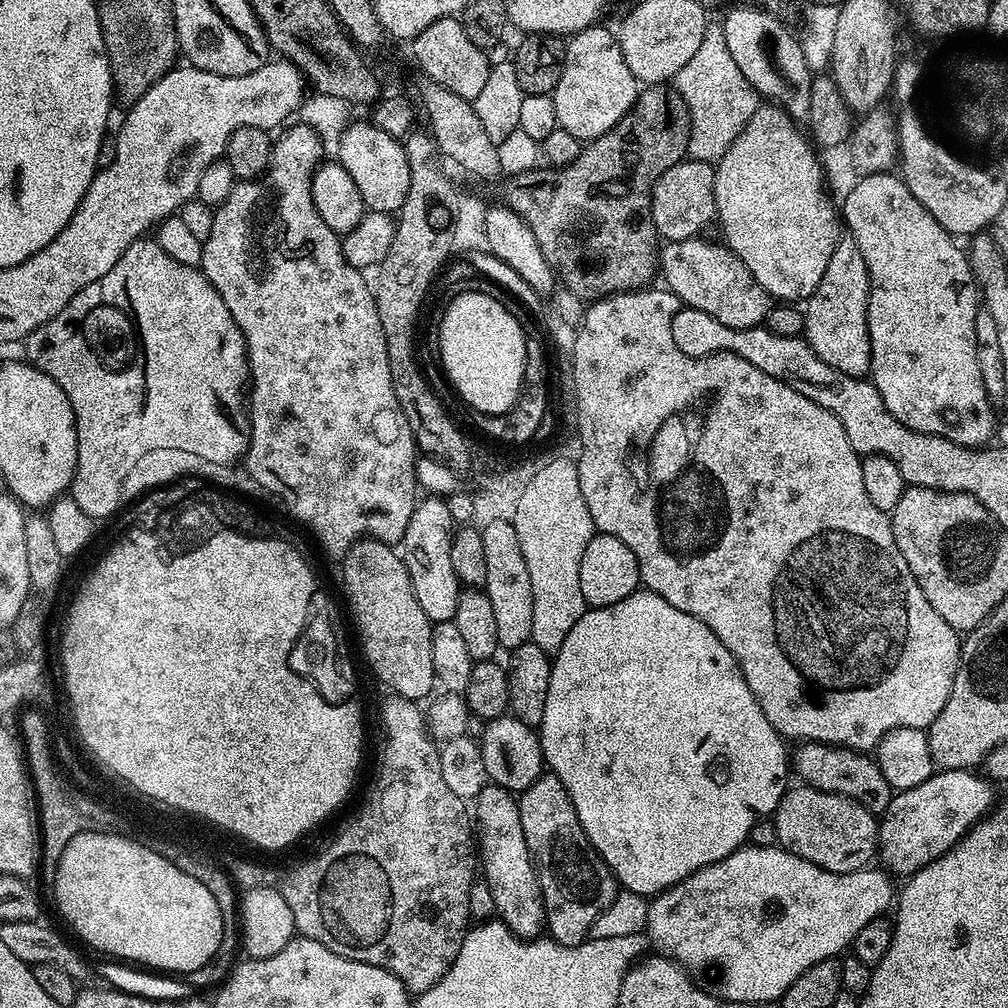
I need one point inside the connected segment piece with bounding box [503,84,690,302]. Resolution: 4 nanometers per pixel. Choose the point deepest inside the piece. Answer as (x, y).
(593, 217)

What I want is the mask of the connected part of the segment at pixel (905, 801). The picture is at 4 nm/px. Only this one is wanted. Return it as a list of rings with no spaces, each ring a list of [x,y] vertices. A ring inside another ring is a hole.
[[[940,770],[926,782],[897,791],[893,795],[888,809],[882,813],[882,819],[878,824],[878,860],[885,864],[883,867],[893,877],[913,876],[918,870],[925,868],[931,860],[937,860],[942,854],[949,852],[968,833],[968,829],[988,814],[994,804],[991,788],[993,785],[981,775],[978,775],[979,777],[972,775],[976,774],[968,770]]]

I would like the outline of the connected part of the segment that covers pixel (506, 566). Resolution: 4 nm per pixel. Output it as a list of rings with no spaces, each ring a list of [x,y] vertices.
[[[511,520],[496,521],[480,528],[482,547],[486,549],[486,582],[483,591],[490,598],[494,610],[494,627],[498,630],[500,648],[511,650],[529,643],[534,626],[534,590],[530,590],[530,573],[526,571],[526,558],[522,558],[522,546],[518,546],[518,530],[514,530]]]

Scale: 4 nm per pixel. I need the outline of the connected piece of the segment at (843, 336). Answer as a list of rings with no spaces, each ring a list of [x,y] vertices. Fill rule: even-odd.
[[[850,234],[841,235],[835,246],[835,252],[830,256],[826,271],[822,274],[822,282],[814,290],[814,294],[808,297],[803,307],[804,314],[804,339],[814,350],[815,354],[822,358],[827,365],[834,366],[847,376],[863,379],[869,375],[872,367],[872,347],[869,340],[868,328],[868,304],[869,304],[869,271],[866,270],[865,259],[858,249],[857,240]]]

